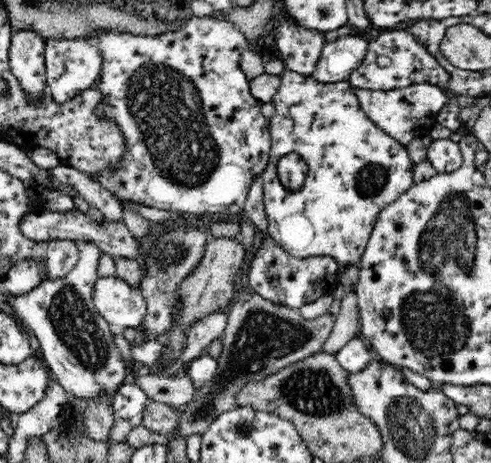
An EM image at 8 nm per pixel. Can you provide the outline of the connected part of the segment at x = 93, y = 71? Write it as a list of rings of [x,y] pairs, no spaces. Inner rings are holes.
[[[83,38],[75,40],[46,40],[45,44],[46,86],[57,103],[66,102],[87,88],[94,88],[101,74],[103,57],[101,50]]]

